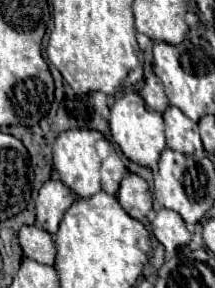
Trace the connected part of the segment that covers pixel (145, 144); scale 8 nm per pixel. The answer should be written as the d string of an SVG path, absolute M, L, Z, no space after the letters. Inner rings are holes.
M125 93L123 97L119 97L113 107L111 107L111 119L109 119L109 127L111 127L111 135L113 141L121 147L123 155L129 157L131 161L145 165L149 169L157 169L157 161L161 151L165 149L165 135L163 135L163 117L155 111L149 111L145 107L145 101L137 95L137 93Z

